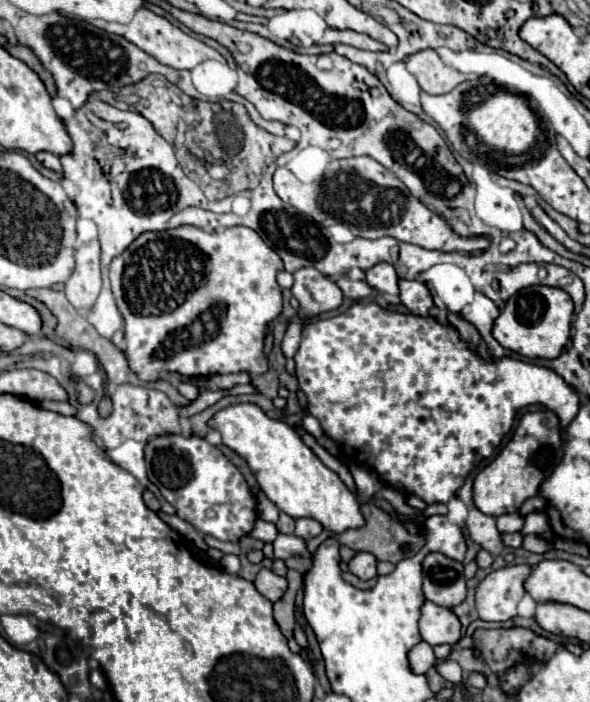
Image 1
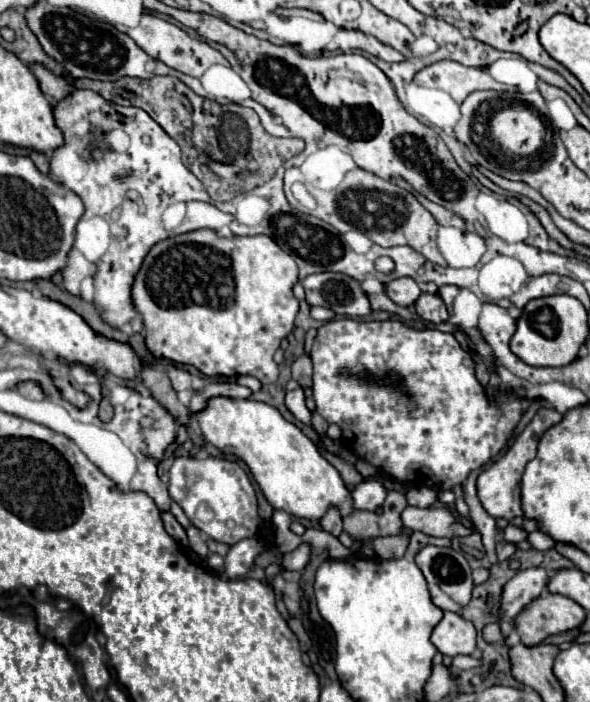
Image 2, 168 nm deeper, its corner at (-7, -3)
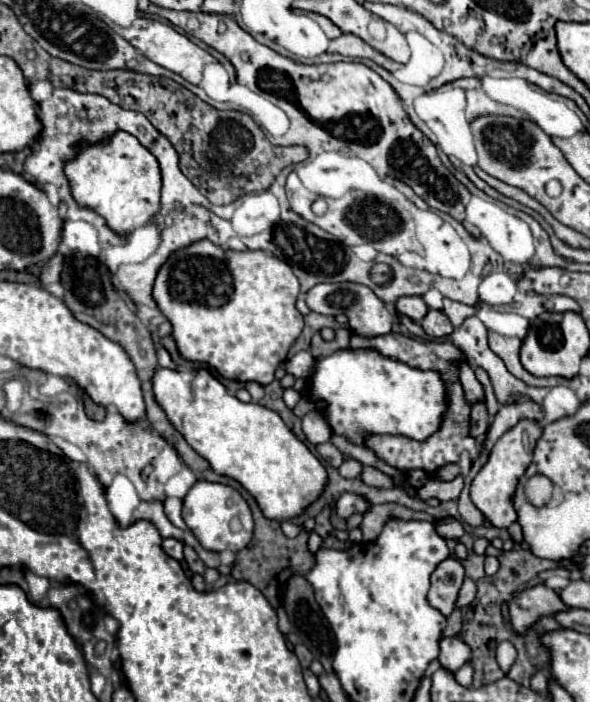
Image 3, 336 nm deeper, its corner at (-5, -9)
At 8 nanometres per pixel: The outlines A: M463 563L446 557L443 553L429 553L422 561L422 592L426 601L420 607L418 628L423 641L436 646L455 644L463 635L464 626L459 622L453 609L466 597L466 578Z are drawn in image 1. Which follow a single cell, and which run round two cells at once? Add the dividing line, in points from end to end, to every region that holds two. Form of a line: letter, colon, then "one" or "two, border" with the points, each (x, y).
A: two, border (426, 600), (431, 600), (452, 610)

